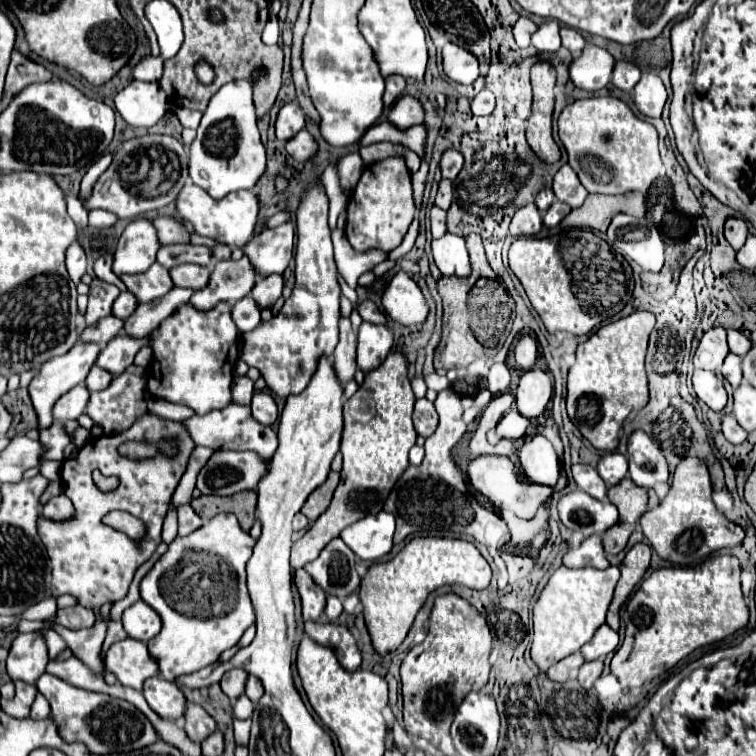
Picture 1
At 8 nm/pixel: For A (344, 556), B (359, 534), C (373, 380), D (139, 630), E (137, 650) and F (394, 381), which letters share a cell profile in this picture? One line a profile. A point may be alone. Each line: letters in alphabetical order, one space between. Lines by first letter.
A
B
C F
D
E

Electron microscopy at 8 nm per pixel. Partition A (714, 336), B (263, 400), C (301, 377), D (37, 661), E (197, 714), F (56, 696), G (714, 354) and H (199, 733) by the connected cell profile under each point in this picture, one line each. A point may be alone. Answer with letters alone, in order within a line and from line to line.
A G
B
C
D
E H
F

